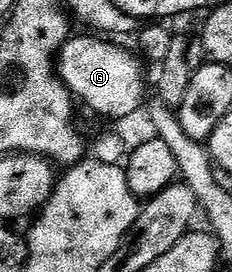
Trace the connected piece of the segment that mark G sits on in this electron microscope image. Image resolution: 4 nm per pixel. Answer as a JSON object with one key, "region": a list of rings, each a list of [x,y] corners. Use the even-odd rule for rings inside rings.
{"region":[[[100,36],[92,37],[94,38],[69,37],[58,55],[60,79],[68,85],[69,92],[79,101],[81,98],[94,113],[101,114],[104,118],[128,118],[144,102],[144,70],[140,67],[141,59],[135,53],[132,55],[130,51],[115,46],[115,41],[105,40]]]}

